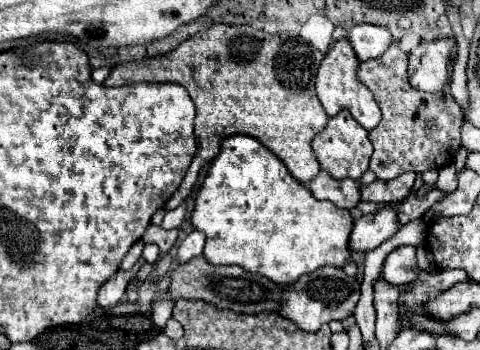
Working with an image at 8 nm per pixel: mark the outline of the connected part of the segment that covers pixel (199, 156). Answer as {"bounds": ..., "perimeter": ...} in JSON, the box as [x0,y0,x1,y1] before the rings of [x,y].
{"bounds":[103,24,329,210],"perimeter":[[[217,24],[207,30],[207,40],[195,36],[179,44],[169,54],[115,66],[103,84],[123,86],[133,82],[175,82],[185,86],[195,102],[197,152],[181,186],[165,204],[165,210],[173,210],[187,199],[197,182],[199,170],[211,162],[217,152],[221,152],[221,142],[231,134],[257,138],[263,146],[275,152],[289,172],[301,182],[309,182],[317,176],[321,168],[319,160],[315,160],[311,140],[329,120],[313,90],[313,78],[321,60],[323,54],[311,44],[301,42],[301,38],[269,34],[253,30],[251,26]]]}

